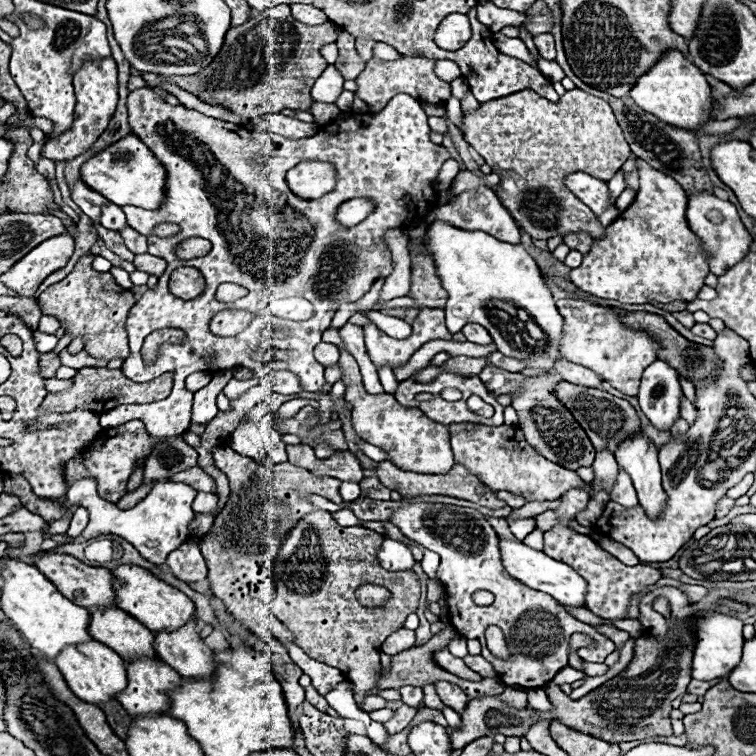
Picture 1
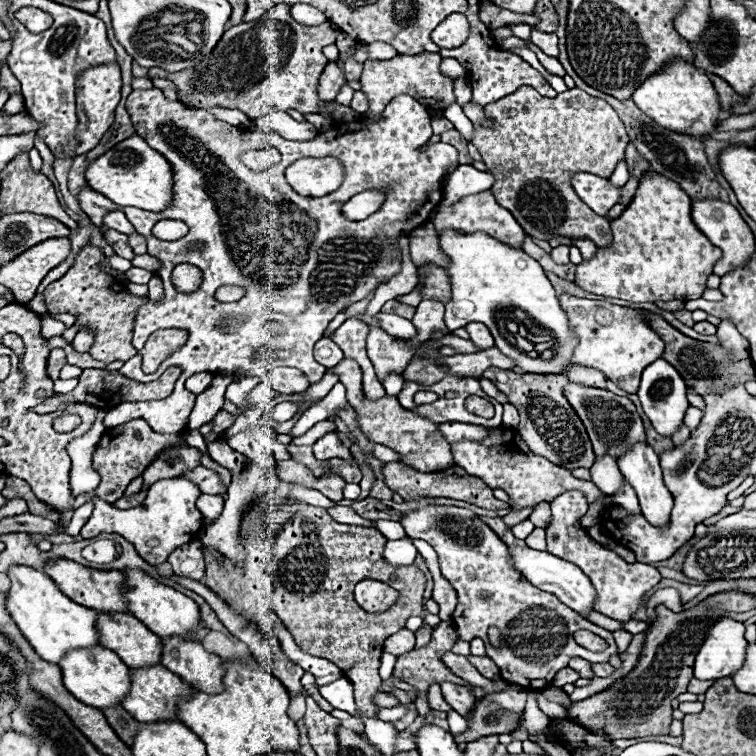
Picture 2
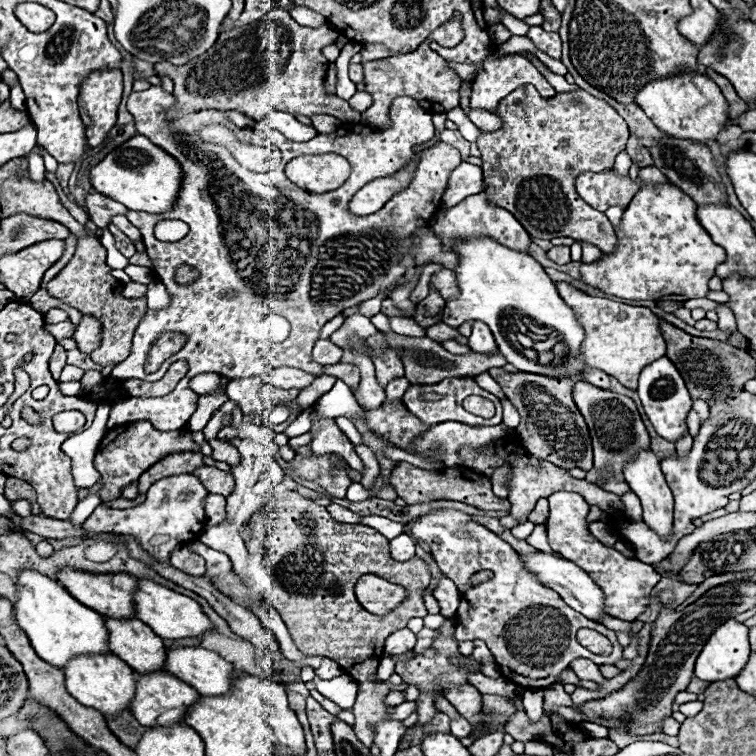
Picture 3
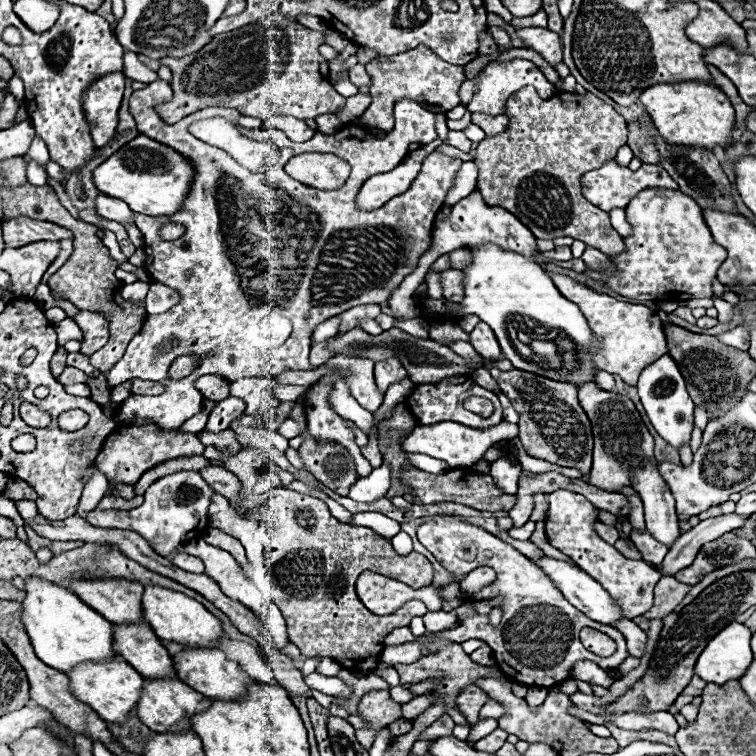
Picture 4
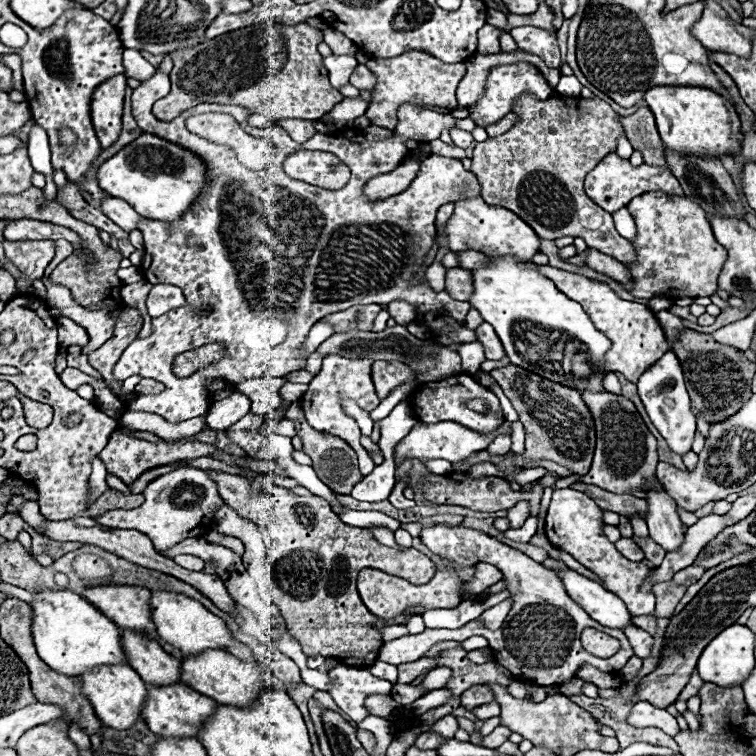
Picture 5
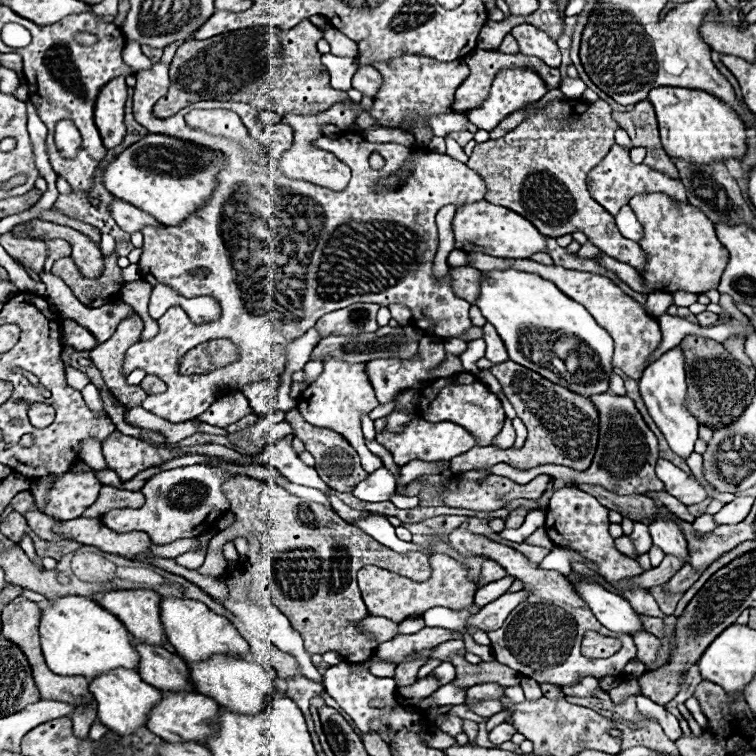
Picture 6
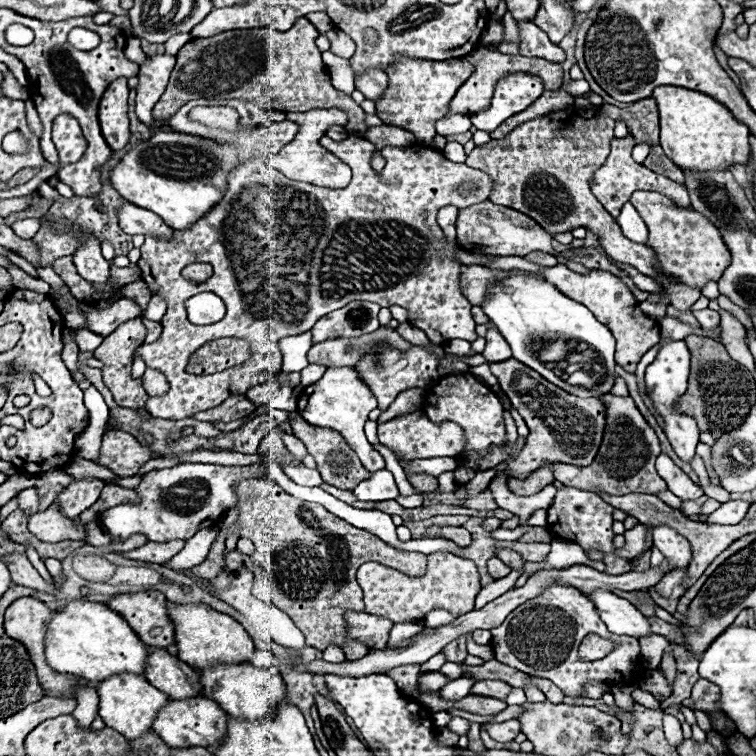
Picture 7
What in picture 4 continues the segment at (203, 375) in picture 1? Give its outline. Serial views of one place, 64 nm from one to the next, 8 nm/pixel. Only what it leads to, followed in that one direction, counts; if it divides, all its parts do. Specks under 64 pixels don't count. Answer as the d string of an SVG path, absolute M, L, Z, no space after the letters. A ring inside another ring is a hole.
M200 376L196 380L196 388L214 402L220 402L228 396L228 382L220 376Z

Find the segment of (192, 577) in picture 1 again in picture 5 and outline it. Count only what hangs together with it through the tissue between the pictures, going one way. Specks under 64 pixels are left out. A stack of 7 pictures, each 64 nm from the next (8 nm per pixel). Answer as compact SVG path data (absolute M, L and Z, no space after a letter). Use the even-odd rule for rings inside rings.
M182 554L182 556L176 556L174 558L174 562L178 564L178 566L182 566L182 568L186 568L186 570L202 570L202 566L204 566L204 560L202 558L198 558L198 556L192 556L192 554Z

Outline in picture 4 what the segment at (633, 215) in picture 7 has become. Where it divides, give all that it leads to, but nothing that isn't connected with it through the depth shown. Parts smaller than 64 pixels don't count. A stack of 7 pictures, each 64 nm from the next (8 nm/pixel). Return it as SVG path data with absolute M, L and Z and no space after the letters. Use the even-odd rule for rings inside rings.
M612 210L610 212L610 220L612 220L612 226L626 238L626 236L630 236L630 222L626 220L626 212L624 210Z

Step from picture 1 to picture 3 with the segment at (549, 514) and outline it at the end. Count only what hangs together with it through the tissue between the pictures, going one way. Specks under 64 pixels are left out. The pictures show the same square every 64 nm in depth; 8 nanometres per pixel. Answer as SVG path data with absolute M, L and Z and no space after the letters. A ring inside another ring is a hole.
M540 498L540 500L536 502L536 508L534 508L530 520L532 520L534 524L544 524L546 518L548 518L548 500L546 500L546 498Z

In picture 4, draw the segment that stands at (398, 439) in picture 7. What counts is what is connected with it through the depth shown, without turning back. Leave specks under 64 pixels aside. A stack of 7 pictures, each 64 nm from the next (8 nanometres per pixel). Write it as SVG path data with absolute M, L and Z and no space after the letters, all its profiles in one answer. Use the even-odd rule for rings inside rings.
M444 421L414 428L412 434L402 440L400 446L404 452L410 452L410 454L426 454L426 456L444 460L444 462L448 462L450 468L464 468L464 466L474 466L478 460L482 460L484 452L492 444L496 444L500 440L510 440L516 434L518 434L518 426L510 424L510 422L500 422L498 426L488 428L488 430L476 430L476 428L458 424L458 422Z

